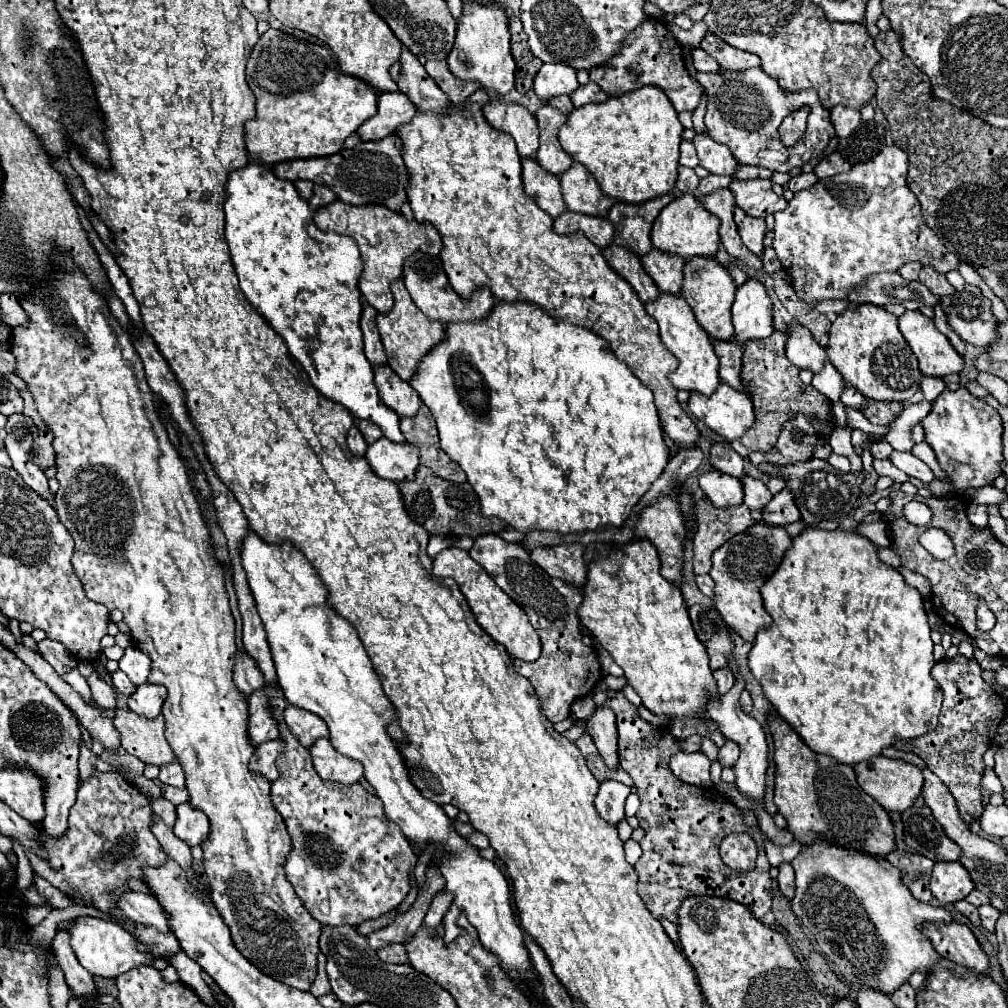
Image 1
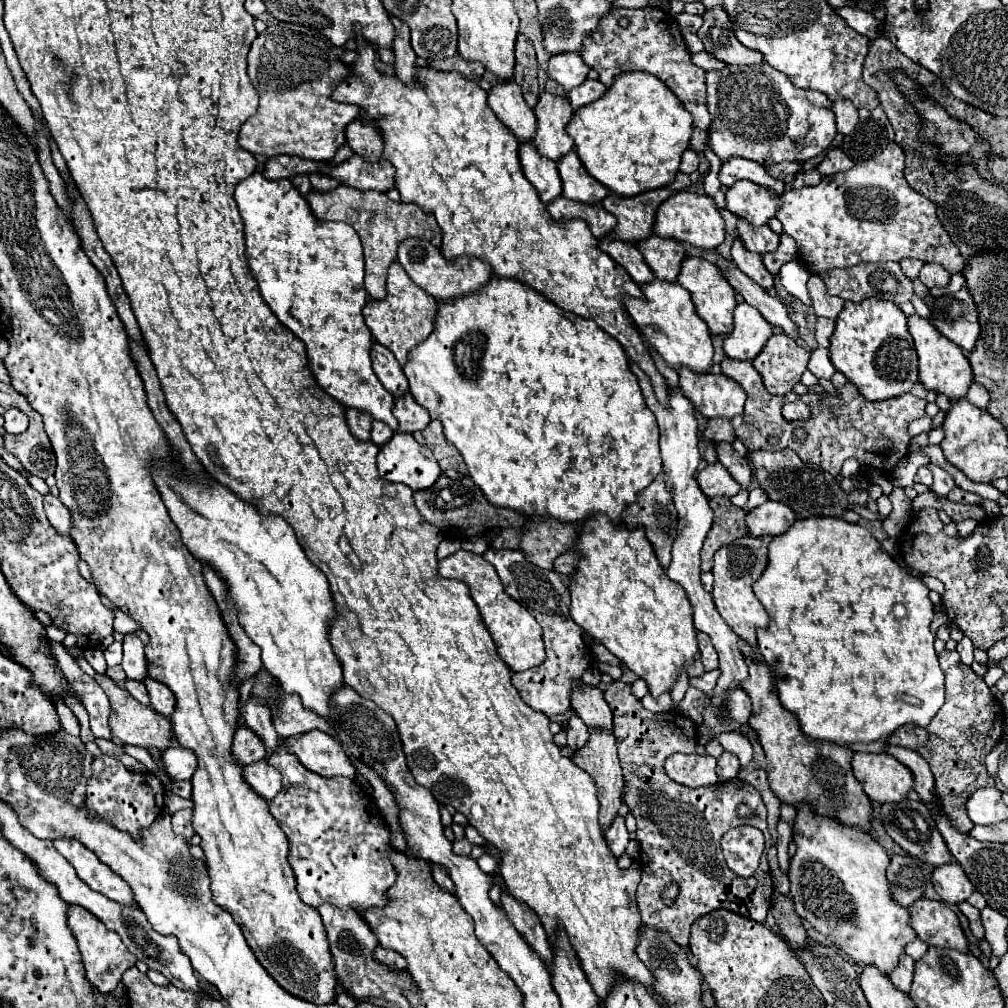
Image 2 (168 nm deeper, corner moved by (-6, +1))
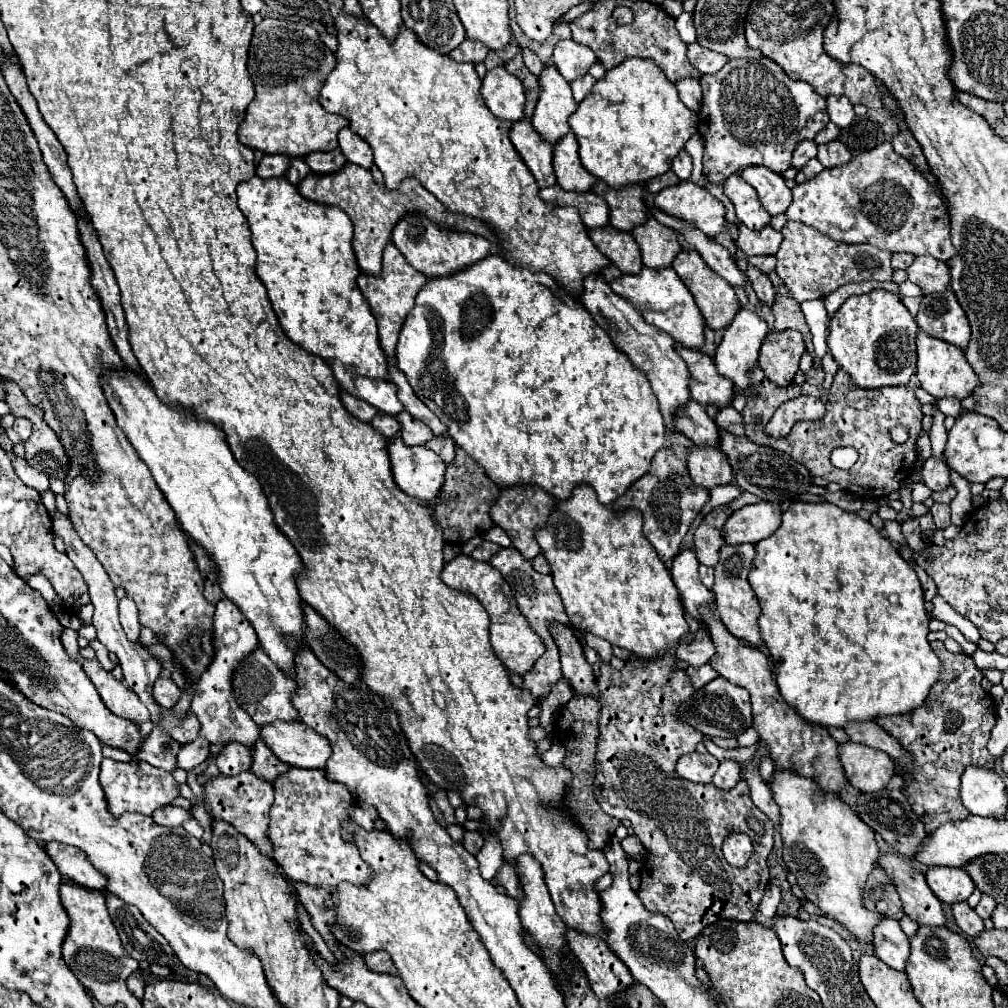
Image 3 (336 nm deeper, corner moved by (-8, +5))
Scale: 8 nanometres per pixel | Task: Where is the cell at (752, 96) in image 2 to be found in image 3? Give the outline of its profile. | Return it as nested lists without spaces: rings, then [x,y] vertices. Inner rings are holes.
[[[769,58],[729,60],[719,72],[701,76],[703,114],[699,134],[705,142],[703,174],[721,184],[745,166],[767,166],[781,174],[791,166],[791,154],[803,140],[813,140],[829,122],[825,98],[813,86],[791,80]]]

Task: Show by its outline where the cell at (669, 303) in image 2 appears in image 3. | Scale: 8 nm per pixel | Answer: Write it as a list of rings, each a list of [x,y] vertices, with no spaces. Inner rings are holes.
[[[643,268],[639,274],[623,274],[617,280],[611,282],[611,290],[619,294],[621,298],[629,300],[633,306],[637,306],[639,314],[643,316],[645,322],[651,326],[667,332],[677,344],[691,348],[691,350],[701,350],[705,344],[705,320],[687,290],[687,286],[681,282],[677,272],[673,268]]]

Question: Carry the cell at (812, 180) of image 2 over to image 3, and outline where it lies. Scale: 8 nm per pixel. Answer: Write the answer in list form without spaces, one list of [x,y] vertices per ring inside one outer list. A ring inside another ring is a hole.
[[[813,158],[813,160],[809,160],[801,170],[799,170],[799,174],[795,176],[795,180],[801,184],[801,182],[805,182],[805,180],[811,180],[811,178],[815,178],[819,172],[823,170],[823,166],[821,166],[821,162],[817,160],[817,158]]]

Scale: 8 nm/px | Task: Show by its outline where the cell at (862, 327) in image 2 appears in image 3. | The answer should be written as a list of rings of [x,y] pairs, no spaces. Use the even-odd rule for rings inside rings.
[[[871,290],[863,296],[849,296],[835,312],[829,324],[827,346],[835,362],[861,388],[905,386],[915,374],[917,354],[915,336],[919,326],[897,294],[887,290]]]

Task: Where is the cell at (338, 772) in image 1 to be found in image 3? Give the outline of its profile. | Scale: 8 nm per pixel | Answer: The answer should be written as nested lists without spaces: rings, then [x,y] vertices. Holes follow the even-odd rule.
[[[273,722],[261,728],[261,736],[269,742],[269,748],[277,758],[287,762],[289,766],[297,768],[323,768],[331,758],[331,744],[327,738],[317,734],[313,728],[305,726],[303,722]]]

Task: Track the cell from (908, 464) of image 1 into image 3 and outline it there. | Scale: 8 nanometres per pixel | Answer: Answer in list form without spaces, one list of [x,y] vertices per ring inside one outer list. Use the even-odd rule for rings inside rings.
[[[929,458],[921,470],[921,480],[923,484],[927,484],[929,488],[933,488],[935,492],[945,490],[951,482],[949,482],[949,470],[947,465],[937,458]]]

